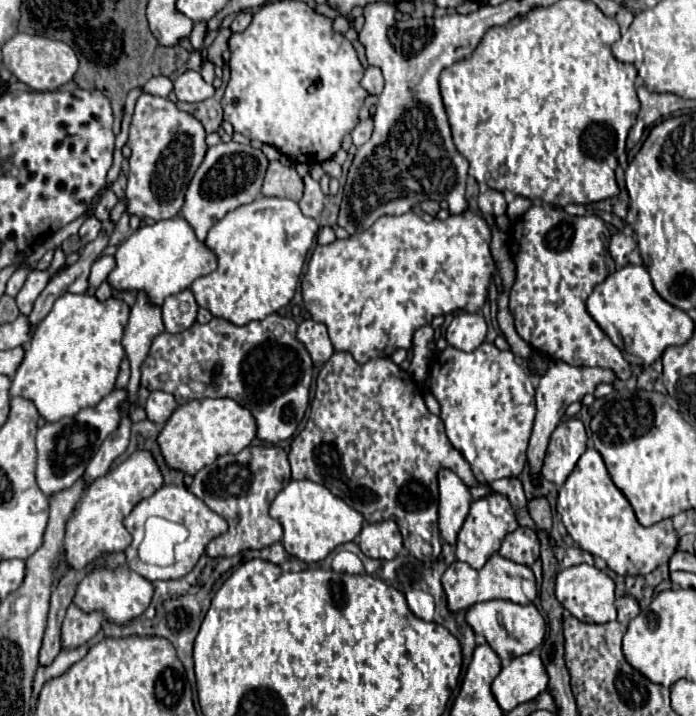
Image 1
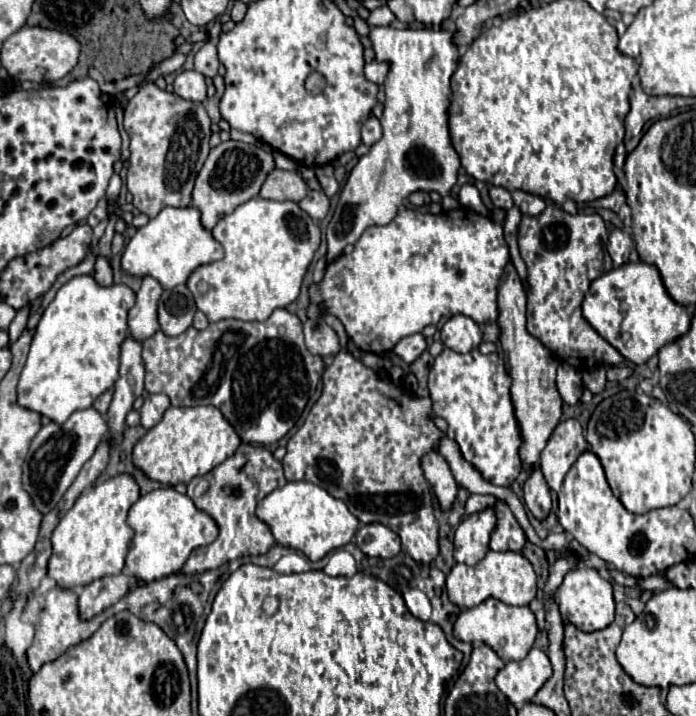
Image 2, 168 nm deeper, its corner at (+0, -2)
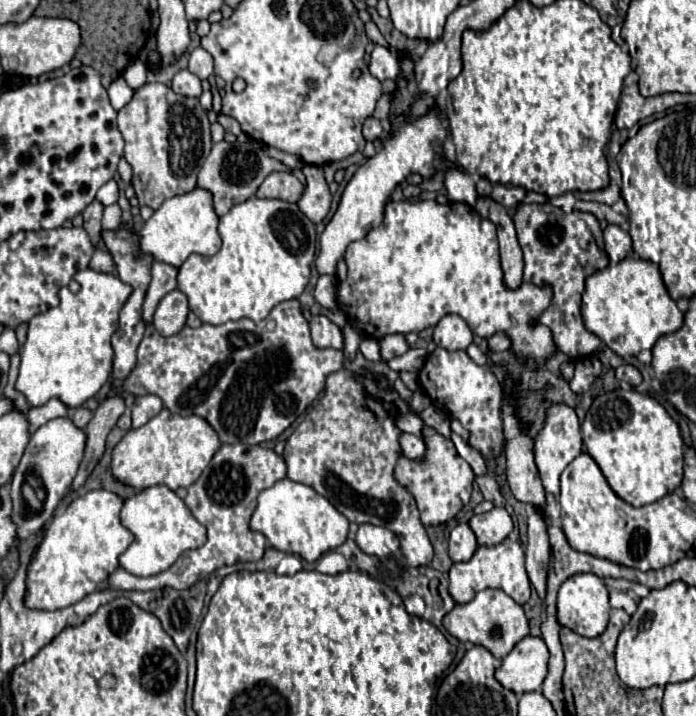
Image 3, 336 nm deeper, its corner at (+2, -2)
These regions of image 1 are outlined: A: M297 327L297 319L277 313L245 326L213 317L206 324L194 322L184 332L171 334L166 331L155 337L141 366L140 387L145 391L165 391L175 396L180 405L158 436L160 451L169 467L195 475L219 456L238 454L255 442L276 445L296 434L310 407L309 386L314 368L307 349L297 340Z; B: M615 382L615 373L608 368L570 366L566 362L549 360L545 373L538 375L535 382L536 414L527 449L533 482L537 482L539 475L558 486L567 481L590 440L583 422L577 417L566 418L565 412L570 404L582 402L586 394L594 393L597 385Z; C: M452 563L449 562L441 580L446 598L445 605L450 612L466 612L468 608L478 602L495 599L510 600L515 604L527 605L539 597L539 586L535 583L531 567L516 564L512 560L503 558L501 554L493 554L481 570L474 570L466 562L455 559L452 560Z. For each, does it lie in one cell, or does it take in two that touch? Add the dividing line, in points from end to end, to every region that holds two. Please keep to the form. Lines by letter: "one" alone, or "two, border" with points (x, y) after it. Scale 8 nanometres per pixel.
A: two, border (180, 405), (197, 398), (228, 396), (243, 404), (252, 414), (256, 421), (257, 441)
B: two, border (565, 417), (549, 437), (549, 444), (542, 459), (540, 474)
C: one

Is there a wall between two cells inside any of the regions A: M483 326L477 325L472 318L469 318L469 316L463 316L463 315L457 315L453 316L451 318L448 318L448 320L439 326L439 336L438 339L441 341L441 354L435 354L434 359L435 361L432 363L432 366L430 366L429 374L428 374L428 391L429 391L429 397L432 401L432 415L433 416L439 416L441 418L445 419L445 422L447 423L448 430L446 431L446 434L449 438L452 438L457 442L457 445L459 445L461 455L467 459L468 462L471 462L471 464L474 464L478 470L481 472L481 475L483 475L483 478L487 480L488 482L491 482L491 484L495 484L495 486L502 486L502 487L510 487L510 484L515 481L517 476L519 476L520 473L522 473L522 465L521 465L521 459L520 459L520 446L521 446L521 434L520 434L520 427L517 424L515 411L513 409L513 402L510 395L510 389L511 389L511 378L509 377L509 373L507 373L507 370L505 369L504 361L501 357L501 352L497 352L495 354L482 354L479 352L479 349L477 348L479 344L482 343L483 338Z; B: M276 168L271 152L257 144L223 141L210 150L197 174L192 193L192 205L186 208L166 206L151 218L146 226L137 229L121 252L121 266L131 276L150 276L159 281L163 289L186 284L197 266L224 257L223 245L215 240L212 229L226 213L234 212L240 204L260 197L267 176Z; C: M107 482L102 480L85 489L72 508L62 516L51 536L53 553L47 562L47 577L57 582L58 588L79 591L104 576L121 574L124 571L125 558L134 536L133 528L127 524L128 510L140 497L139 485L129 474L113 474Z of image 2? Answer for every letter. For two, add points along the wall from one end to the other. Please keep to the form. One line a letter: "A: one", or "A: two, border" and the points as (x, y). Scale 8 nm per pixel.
A: two, border (441, 346), (450, 347), (455, 351), (463, 353), (476, 348)
B: two, border (191, 205), (200, 212), (202, 224), (211, 230)
C: one

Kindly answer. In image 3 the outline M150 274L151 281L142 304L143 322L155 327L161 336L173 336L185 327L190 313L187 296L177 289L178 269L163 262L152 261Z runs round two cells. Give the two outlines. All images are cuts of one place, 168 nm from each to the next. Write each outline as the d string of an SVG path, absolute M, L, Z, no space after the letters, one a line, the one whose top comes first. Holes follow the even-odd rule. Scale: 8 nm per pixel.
M152 261L150 274L151 281L142 304L142 319L146 325L152 325L155 309L163 296L177 289L178 269L163 262Z
M181 290L168 292L155 309L152 326L161 336L173 336L185 327L190 313L188 299Z

